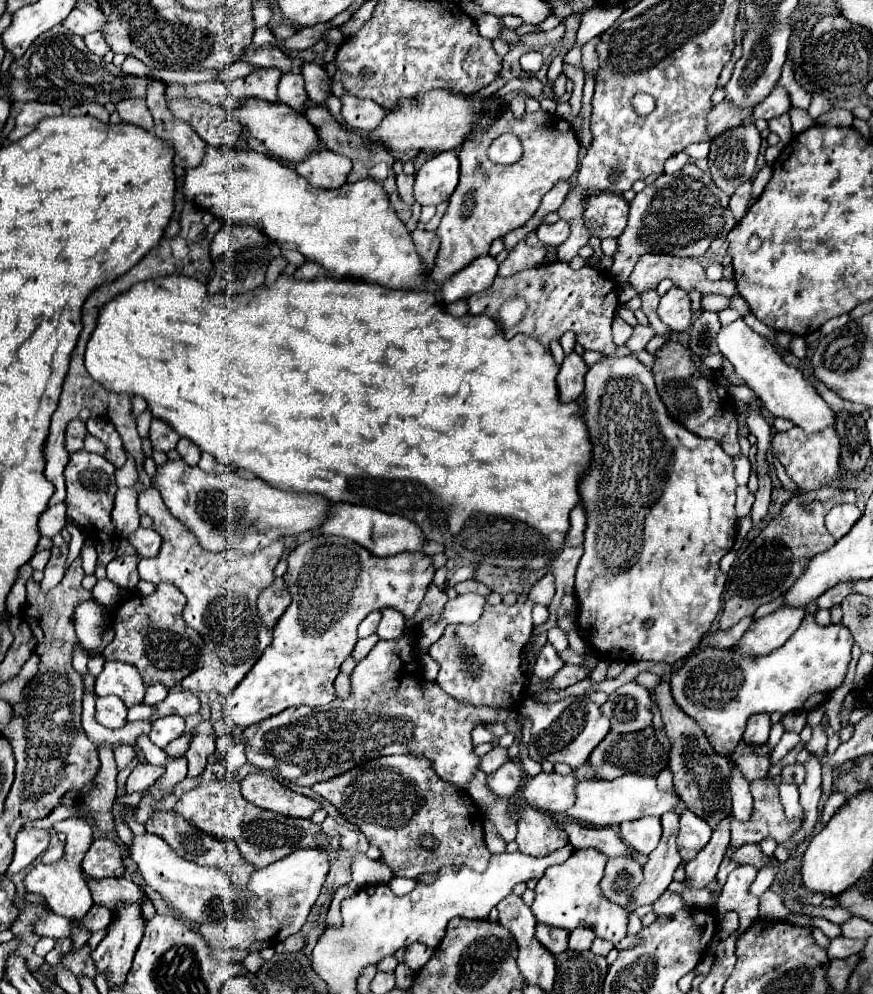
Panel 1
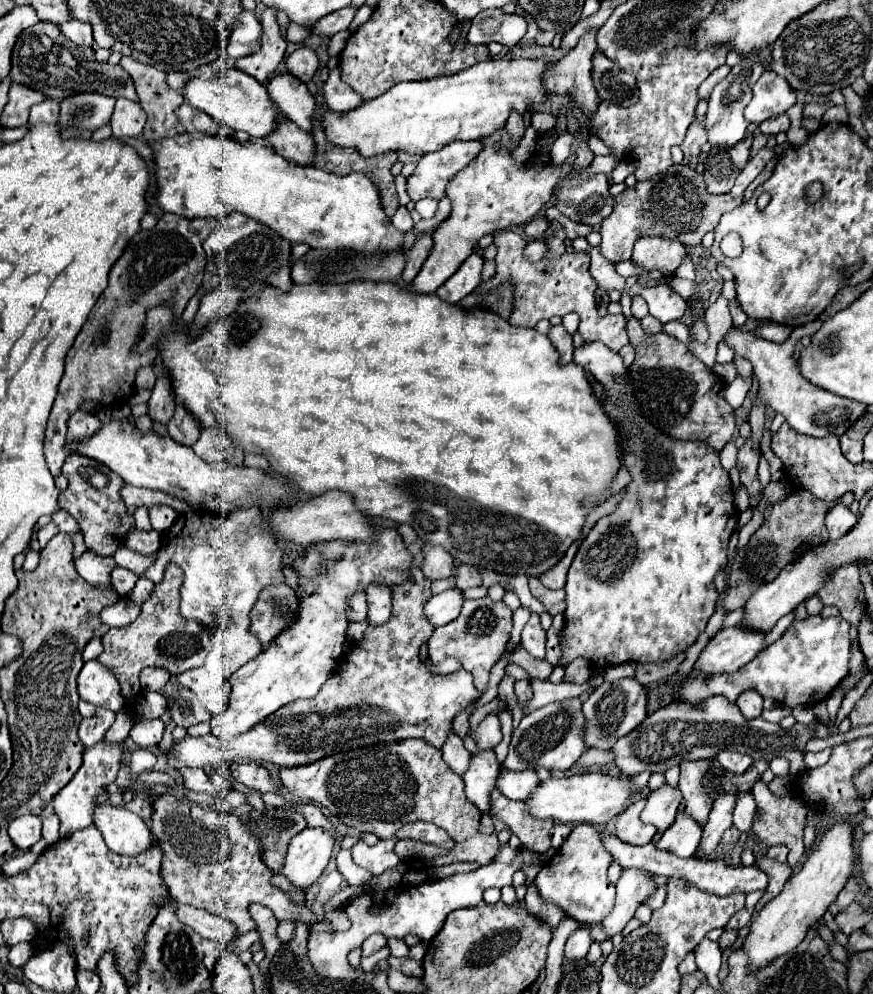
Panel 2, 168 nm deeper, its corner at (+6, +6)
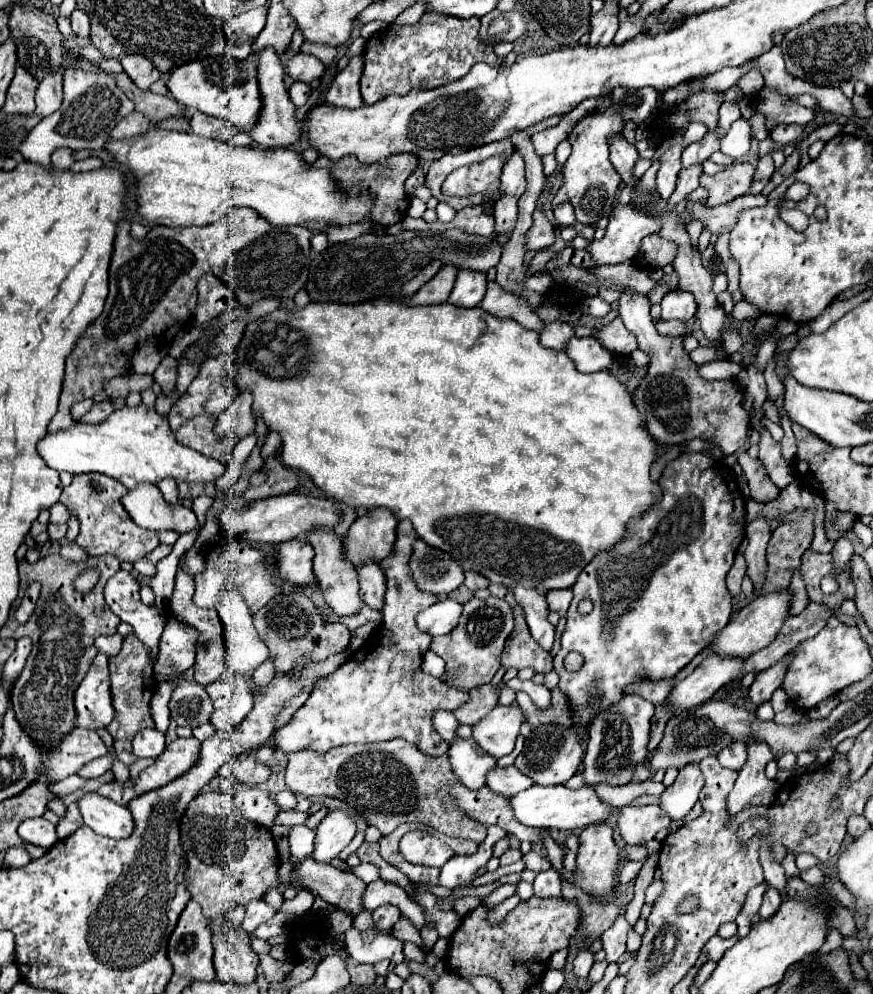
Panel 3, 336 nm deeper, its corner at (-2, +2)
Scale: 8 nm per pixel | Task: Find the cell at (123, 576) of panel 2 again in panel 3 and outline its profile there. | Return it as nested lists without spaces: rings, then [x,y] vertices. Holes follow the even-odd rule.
[[[128,571],[112,575],[104,587],[104,599],[120,621],[134,627],[134,635],[146,645],[150,661],[156,663],[158,643],[164,631],[164,613],[160,609],[148,609],[140,603],[140,585]]]

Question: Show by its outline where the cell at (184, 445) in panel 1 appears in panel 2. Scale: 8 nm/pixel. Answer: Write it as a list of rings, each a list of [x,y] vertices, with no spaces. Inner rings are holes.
[[[178,405],[172,421],[168,423],[168,433],[176,443],[192,447],[200,437],[200,427],[196,425],[196,421],[192,421],[190,413]]]

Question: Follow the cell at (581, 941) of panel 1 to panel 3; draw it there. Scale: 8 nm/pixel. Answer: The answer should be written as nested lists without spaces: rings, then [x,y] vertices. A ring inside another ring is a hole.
[[[590,951],[578,953],[578,957],[574,959],[574,975],[576,977],[588,977],[592,963],[594,963],[594,955]]]

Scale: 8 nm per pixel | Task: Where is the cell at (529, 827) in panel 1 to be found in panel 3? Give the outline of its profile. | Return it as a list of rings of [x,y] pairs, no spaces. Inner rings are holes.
[[[454,783],[450,787],[450,797],[470,819],[480,821],[486,827],[498,825],[520,841],[540,841],[540,829],[528,829],[526,825],[520,825],[516,817],[512,817],[512,809],[508,809],[508,799],[488,787],[472,791],[460,783]]]

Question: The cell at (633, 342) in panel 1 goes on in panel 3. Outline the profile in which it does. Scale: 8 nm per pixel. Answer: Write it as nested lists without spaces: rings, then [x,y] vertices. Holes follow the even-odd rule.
[[[660,321],[656,329],[660,335],[668,335],[668,337],[684,337],[688,333],[688,327],[684,321]]]

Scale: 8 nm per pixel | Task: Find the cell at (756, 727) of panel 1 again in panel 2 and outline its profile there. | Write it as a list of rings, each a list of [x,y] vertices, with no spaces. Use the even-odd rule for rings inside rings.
[[[746,691],[738,697],[736,705],[746,719],[756,719],[756,717],[762,715],[762,701],[764,699],[756,691]]]

